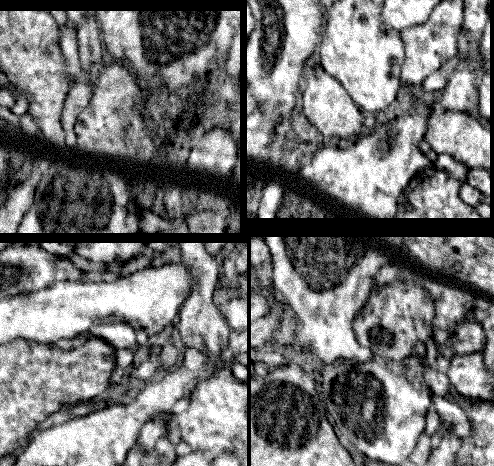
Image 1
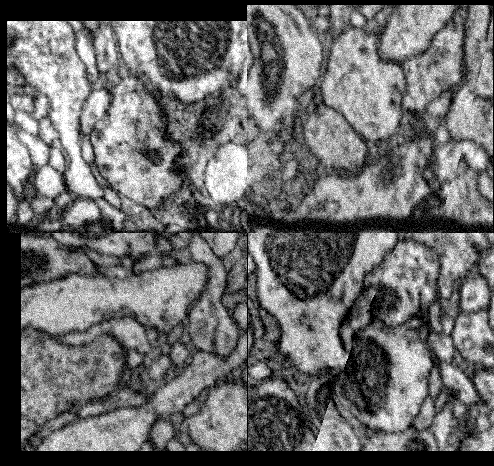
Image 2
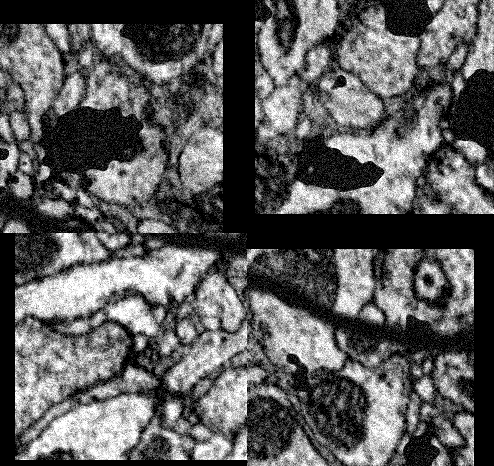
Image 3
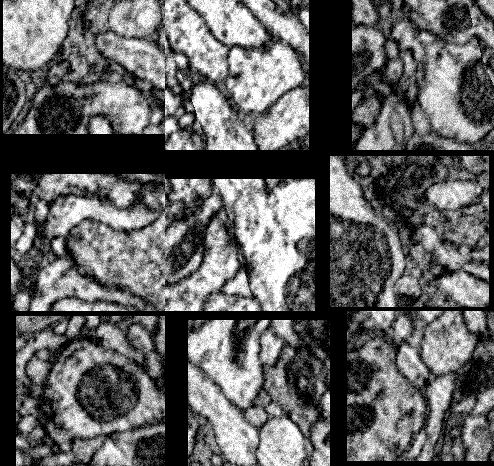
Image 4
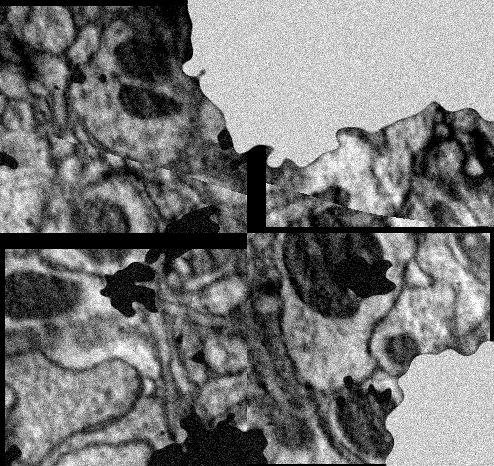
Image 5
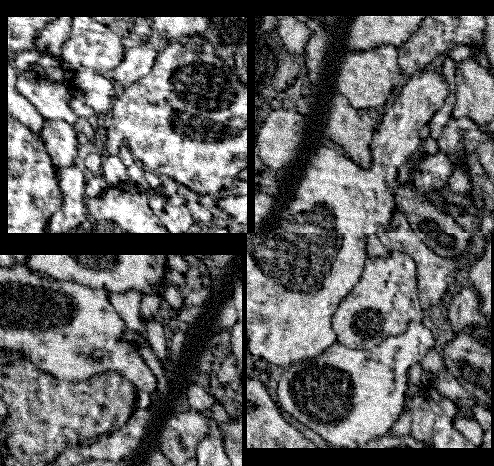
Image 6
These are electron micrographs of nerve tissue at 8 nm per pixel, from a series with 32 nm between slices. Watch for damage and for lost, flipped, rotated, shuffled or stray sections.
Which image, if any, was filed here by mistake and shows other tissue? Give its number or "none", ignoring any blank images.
none

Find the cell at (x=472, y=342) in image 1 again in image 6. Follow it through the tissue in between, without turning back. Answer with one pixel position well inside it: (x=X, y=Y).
(x=467, y=309)

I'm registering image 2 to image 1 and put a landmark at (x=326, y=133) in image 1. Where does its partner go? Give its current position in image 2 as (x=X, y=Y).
(x=328, y=163)

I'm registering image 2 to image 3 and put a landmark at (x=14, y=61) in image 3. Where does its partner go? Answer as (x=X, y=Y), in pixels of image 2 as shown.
(x=41, y=73)

